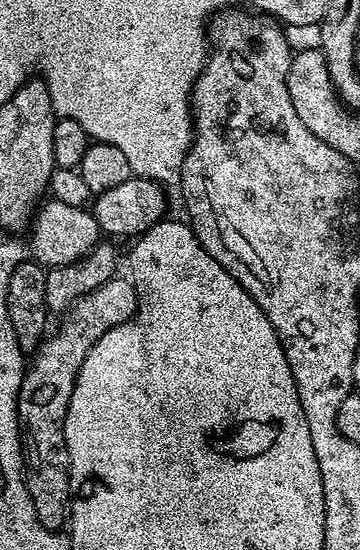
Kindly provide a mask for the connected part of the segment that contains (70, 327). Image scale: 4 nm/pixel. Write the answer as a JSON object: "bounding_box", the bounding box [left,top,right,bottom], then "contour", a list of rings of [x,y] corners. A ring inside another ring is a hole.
{"bounding_box":[16,277,136,529],"contour":[[[114,277],[110,281],[98,285],[98,289],[83,295],[71,311],[63,316],[64,324],[56,332],[53,330],[31,356],[20,386],[20,396],[16,408],[20,411],[22,424],[22,458],[26,468],[28,492],[34,501],[34,513],[38,517],[38,521],[42,521],[42,525],[49,529],[60,529],[56,527],[62,526],[63,523],[65,526],[70,515],[72,490],[68,476],[68,450],[64,436],[64,422],[70,405],[70,397],[74,393],[76,378],[82,369],[82,363],[86,361],[86,353],[90,353],[90,349],[98,339],[110,329],[114,329],[116,325],[122,325],[127,319],[131,319],[136,311],[136,289],[127,278],[120,278]]]}

